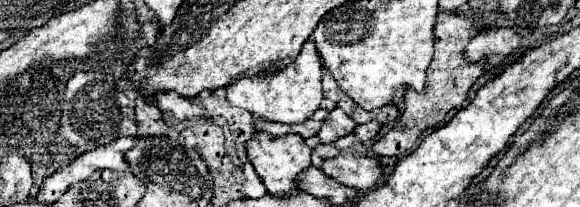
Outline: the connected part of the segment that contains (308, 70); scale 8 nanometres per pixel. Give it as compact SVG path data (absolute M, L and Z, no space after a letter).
M308 39L302 45L300 55L286 65L284 69L270 71L264 75L254 75L246 79L238 79L236 83L224 87L226 99L230 105L252 111L260 119L266 121L278 121L278 123L302 123L308 119L322 101L322 83L320 83L320 53L316 53L316 47L312 45L312 39Z

